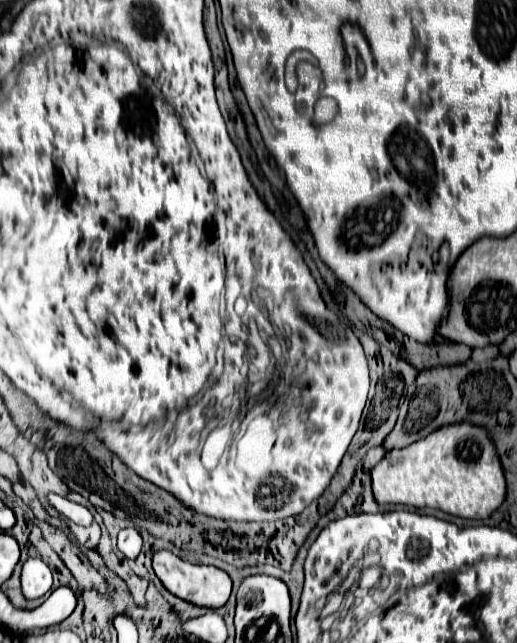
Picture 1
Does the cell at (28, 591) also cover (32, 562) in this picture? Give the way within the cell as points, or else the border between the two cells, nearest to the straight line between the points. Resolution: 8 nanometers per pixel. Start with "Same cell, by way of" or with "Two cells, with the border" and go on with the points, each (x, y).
Same cell, by way of (31, 577)

